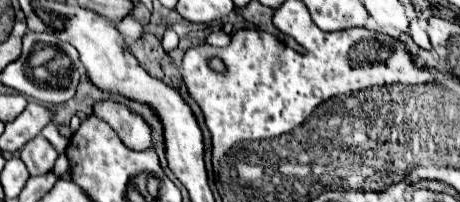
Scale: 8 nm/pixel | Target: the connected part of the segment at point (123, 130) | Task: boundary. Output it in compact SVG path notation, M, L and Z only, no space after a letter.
M101 100L93 104L93 116L105 120L129 148L147 150L153 146L151 126L129 106L113 100Z

